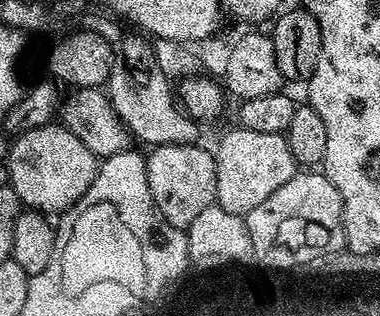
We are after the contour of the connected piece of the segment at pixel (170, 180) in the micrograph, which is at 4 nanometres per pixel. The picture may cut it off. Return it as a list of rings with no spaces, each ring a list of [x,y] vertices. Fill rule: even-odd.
[[[156,144],[146,153],[147,181],[155,208],[175,228],[190,228],[201,210],[216,203],[217,166],[210,151],[193,144]]]

